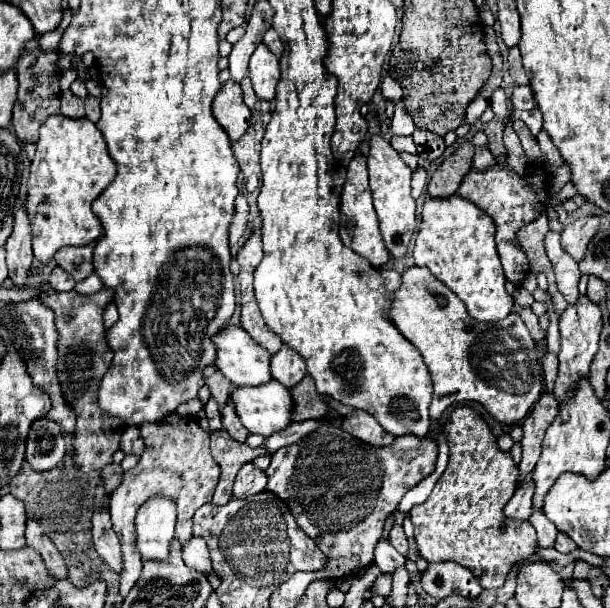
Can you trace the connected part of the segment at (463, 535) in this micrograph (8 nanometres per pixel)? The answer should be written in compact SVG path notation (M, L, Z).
M455 408L443 426L443 434L449 442L449 464L439 482L435 484L433 492L429 498L413 506L409 516L415 526L415 540L419 546L419 554L429 562L457 562L473 572L473 576L479 580L479 584L489 590L489 588L501 588L505 584L505 578L509 570L515 564L523 564L533 558L537 550L537 534L535 528L529 522L513 522L503 516L503 506L509 502L509 498L515 492L515 482L517 482L517 466L513 464L511 454L505 454L497 448L495 436L491 434L489 426L485 420L475 414L471 408Z

